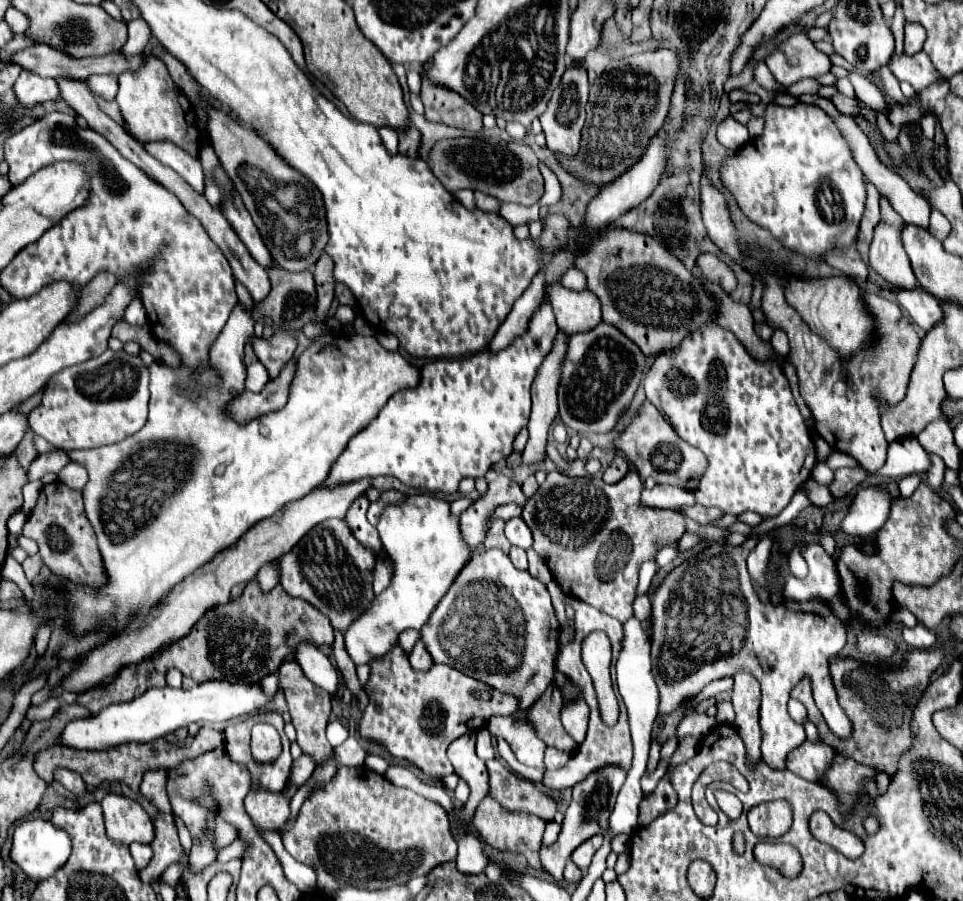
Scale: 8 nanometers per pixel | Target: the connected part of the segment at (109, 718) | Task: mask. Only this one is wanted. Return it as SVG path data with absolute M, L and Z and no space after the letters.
M208 680L196 684L192 690L182 690L172 686L150 688L130 702L110 704L98 714L70 720L62 730L62 734L58 736L58 740L64 746L76 750L104 750L130 742L152 742L192 722L226 722L236 716L256 712L264 708L268 700L270 698L262 694L258 684L246 684L246 682Z

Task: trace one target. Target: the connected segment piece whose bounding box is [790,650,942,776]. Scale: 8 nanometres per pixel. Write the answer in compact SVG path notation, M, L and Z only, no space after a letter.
M906 650L900 666L888 668L882 672L880 666L868 664L864 660L852 656L836 656L832 660L832 682L838 692L840 706L854 722L854 734L850 738L838 738L824 726L824 718L812 700L812 684L808 680L800 680L790 692L792 698L798 698L806 710L810 722L814 722L820 730L822 742L832 746L836 752L862 762L866 766L876 766L884 770L888 776L896 772L896 762L904 750L910 748L910 716L918 694L930 682L930 676L942 664L942 656L938 650Z

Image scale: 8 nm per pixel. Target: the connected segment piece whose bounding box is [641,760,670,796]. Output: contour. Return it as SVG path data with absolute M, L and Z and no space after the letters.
M661 760L654 772L645 772L641 778L641 788L644 796L649 796L655 790L659 780L664 776L669 766L669 760Z

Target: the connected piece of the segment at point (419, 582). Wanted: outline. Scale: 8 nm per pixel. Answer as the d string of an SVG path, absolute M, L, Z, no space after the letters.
M423 493L418 496L408 496L406 502L398 504L398 506L388 506L378 522L378 532L380 532L380 540L384 550L388 552L388 556L394 562L394 576L392 576L392 584L376 596L374 600L374 608L366 614L362 614L358 620L354 620L354 624L344 632L344 646L348 656L354 660L354 664L368 664L372 656L380 656L386 654L392 644L398 640L398 634L402 630L408 628L416 628L420 630L424 626L424 622L428 620L428 616L432 614L432 610L436 608L436 604L440 602L440 598L448 592L450 584L454 582L454 578L458 576L458 572L462 570L462 566L468 562L470 558L470 550L466 548L464 540L460 538L460 530L458 530L458 518L450 516L450 506L444 500L438 500L435 496Z

